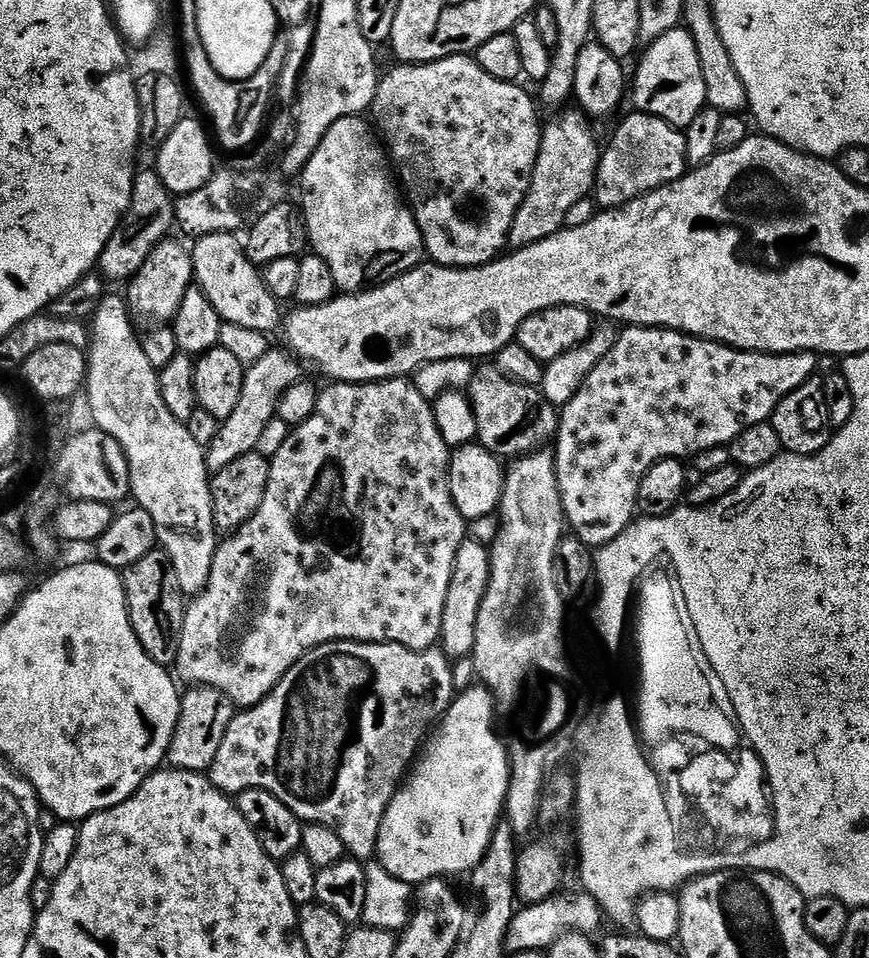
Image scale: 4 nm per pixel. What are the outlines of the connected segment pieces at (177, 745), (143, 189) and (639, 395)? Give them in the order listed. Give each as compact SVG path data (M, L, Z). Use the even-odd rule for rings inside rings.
M192 686L183 693L180 701L180 717L174 730L174 738L168 747L167 763L178 772L207 773L214 758L218 758L218 746L226 738L226 730L234 715L232 699L216 688Z
M159 172L135 173L132 182L132 201L128 203L128 212L122 218L118 235L100 255L99 269L109 281L127 282L136 271L150 258L150 254L162 241L169 239L171 228L176 224L176 205L174 197L162 182Z
M628 326L616 337L616 345L594 366L591 374L584 379L583 386L574 394L569 404L563 405L560 416L560 433L556 436L556 477L560 487L560 497L564 507L564 518L571 535L589 549L597 550L606 547L608 543L614 542L616 538L627 530L629 524L634 520L638 512L636 499L638 498L638 486L640 479L660 460L673 458L689 458L696 456L699 452L708 452L711 448L720 448L731 445L733 440L755 424L763 424L772 415L772 411L782 402L786 394L793 392L798 386L813 379L816 373L815 352L789 352L777 354L775 352L743 352L741 348L729 348L726 344L717 344L714 340L702 340L698 336L685 336L682 332L674 332L671 328L641 328L639 326Z

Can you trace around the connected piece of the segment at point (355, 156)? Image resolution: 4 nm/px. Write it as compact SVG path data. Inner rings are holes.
M363 115L347 116L334 122L334 126L330 126L330 130L322 138L321 145L314 150L298 180L304 191L302 223L307 243L311 251L323 258L330 268L380 268L380 250L412 250L414 222L410 222L410 218L416 218L416 213L402 199L397 181L390 171L385 149L374 135L369 121L364 119Z

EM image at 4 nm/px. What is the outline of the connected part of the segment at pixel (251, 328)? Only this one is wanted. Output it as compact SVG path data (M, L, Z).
M231 232L201 236L192 248L192 270L195 283L210 298L214 310L225 325L245 328L248 332L272 332L281 327L281 301L270 294L261 269L248 257L241 237Z

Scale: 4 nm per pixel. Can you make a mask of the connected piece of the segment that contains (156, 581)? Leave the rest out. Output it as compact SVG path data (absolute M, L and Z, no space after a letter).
M153 550L146 554L146 558L134 562L134 566L123 573L122 579L128 599L128 617L138 642L154 662L175 665L184 629L186 597L182 586L178 586L178 574L174 574L170 558L163 550Z

